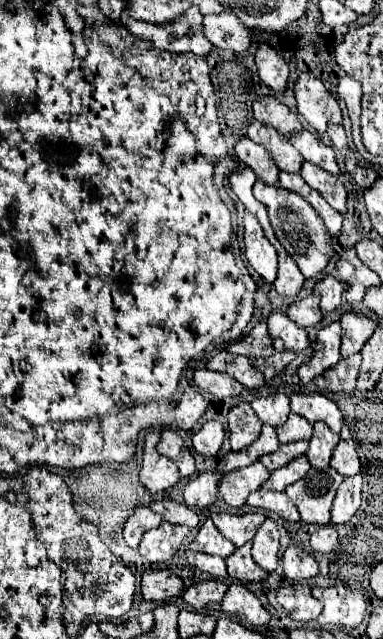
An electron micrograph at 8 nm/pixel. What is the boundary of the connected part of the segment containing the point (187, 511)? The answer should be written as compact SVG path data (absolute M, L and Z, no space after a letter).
M156 500L150 504L150 508L170 524L182 524L188 528L196 528L200 522L200 516L196 514L194 508L186 504L178 504L174 500Z

